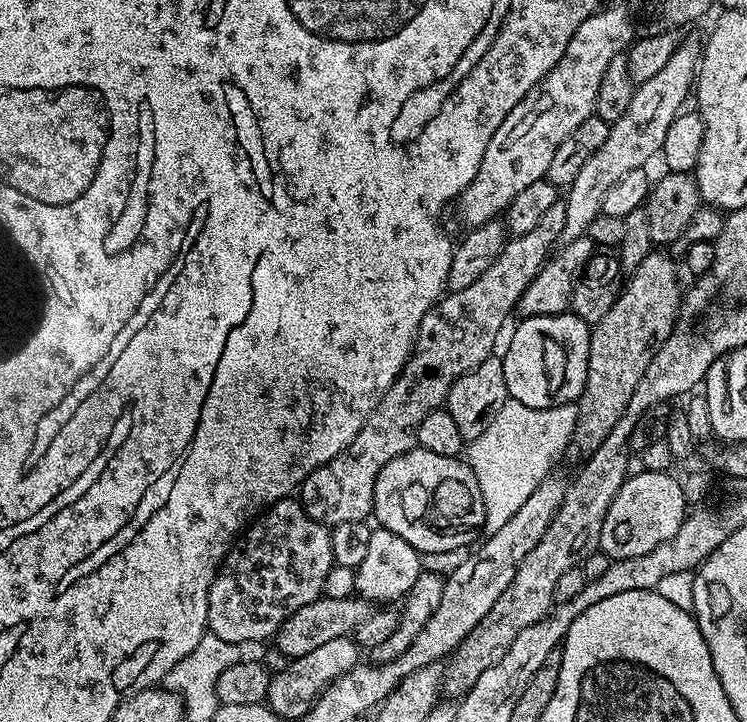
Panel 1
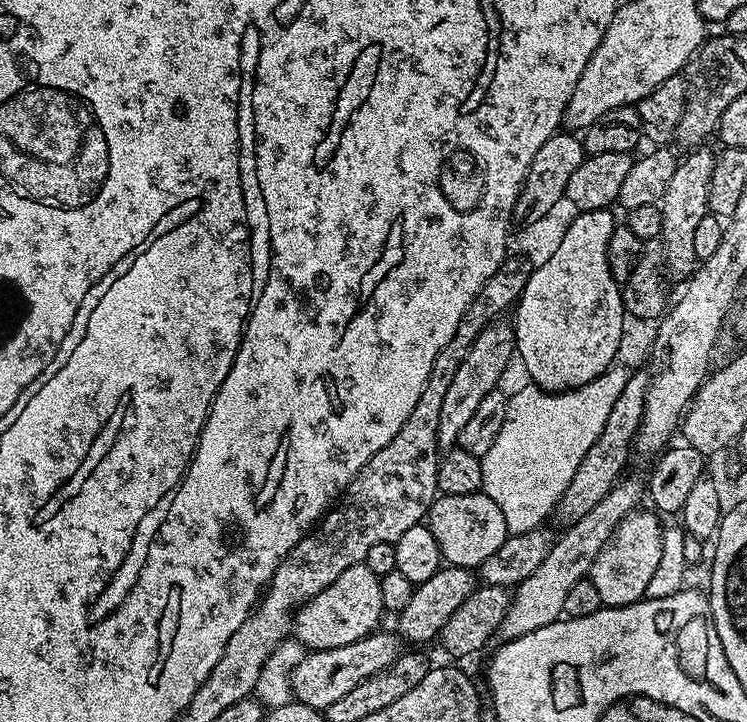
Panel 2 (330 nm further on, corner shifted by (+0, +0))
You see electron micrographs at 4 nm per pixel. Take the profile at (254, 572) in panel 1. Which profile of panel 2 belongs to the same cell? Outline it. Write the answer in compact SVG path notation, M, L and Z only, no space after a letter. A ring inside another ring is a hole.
M364 563L342 570L326 590L314 594L295 609L291 635L308 650L330 650L338 646L350 646L381 627L380 616L385 615L382 606L380 577L374 575Z

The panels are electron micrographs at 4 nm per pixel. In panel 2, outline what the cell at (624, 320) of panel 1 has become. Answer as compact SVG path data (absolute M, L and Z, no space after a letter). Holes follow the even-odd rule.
M708 146L693 148L688 156L679 161L674 175L666 185L666 194L660 199L662 210L662 230L658 239L664 243L664 262L669 273L687 278L696 271L698 261L694 254L694 234L698 222L709 215L708 195L710 194L710 174L714 174L717 153L711 152Z

